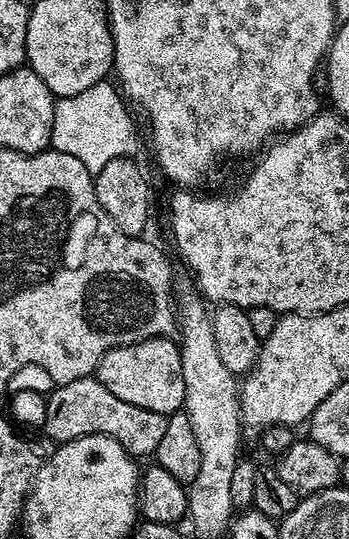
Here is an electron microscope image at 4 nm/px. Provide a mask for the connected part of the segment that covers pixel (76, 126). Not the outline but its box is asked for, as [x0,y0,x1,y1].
[51,81,139,173]

